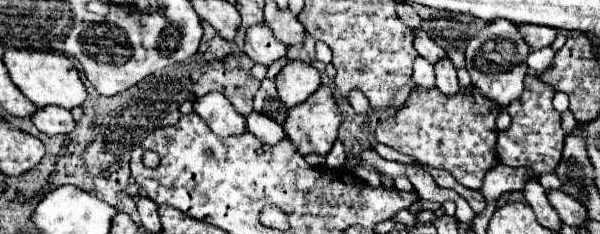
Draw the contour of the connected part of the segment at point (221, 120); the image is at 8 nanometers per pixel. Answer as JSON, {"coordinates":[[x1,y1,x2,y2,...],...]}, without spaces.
{"coordinates":[[210,92,206,98,196,98,194,112,206,120,216,136,238,136,246,132,246,118,218,92]]}

